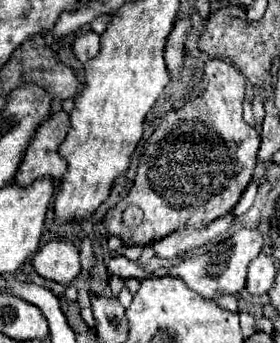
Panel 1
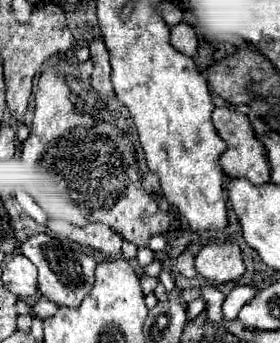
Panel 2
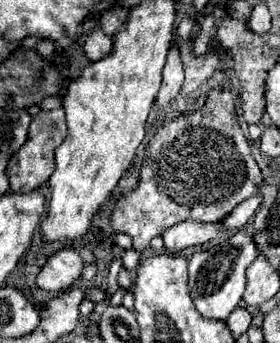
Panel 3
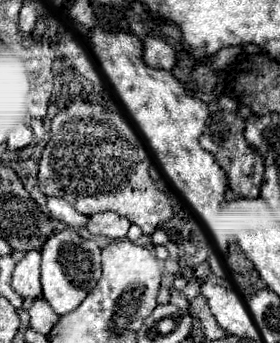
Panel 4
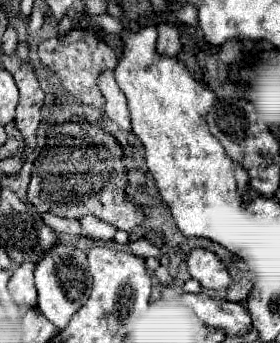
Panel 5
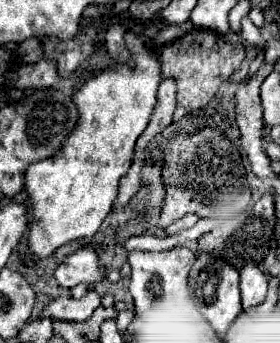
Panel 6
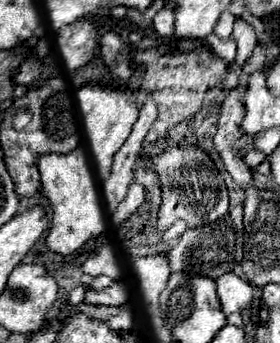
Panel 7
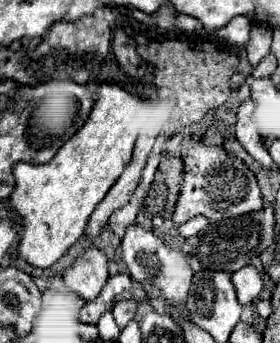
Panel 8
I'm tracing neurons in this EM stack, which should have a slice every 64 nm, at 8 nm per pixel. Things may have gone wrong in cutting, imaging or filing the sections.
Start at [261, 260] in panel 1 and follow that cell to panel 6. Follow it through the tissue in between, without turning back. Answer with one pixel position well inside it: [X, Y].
[254, 286]

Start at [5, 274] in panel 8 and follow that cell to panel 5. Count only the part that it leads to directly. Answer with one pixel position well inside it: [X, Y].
[271, 307]

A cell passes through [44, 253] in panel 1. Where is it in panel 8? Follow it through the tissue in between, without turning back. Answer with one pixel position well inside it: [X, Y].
[90, 272]

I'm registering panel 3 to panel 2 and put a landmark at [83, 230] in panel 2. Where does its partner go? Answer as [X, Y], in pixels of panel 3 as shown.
[204, 230]

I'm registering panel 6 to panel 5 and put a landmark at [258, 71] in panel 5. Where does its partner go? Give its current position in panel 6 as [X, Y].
[21, 71]

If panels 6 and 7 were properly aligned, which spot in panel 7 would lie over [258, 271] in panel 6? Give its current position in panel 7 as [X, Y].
[240, 276]

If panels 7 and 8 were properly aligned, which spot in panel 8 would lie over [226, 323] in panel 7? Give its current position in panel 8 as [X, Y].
[240, 313]

